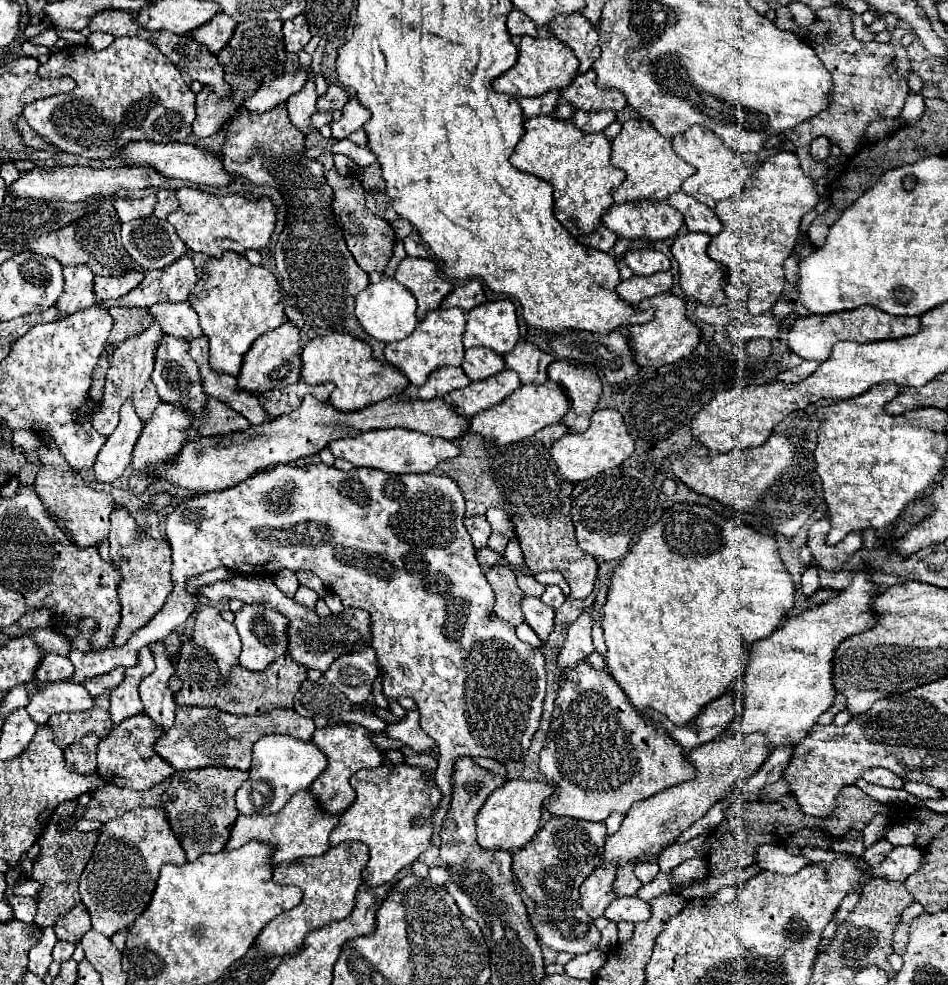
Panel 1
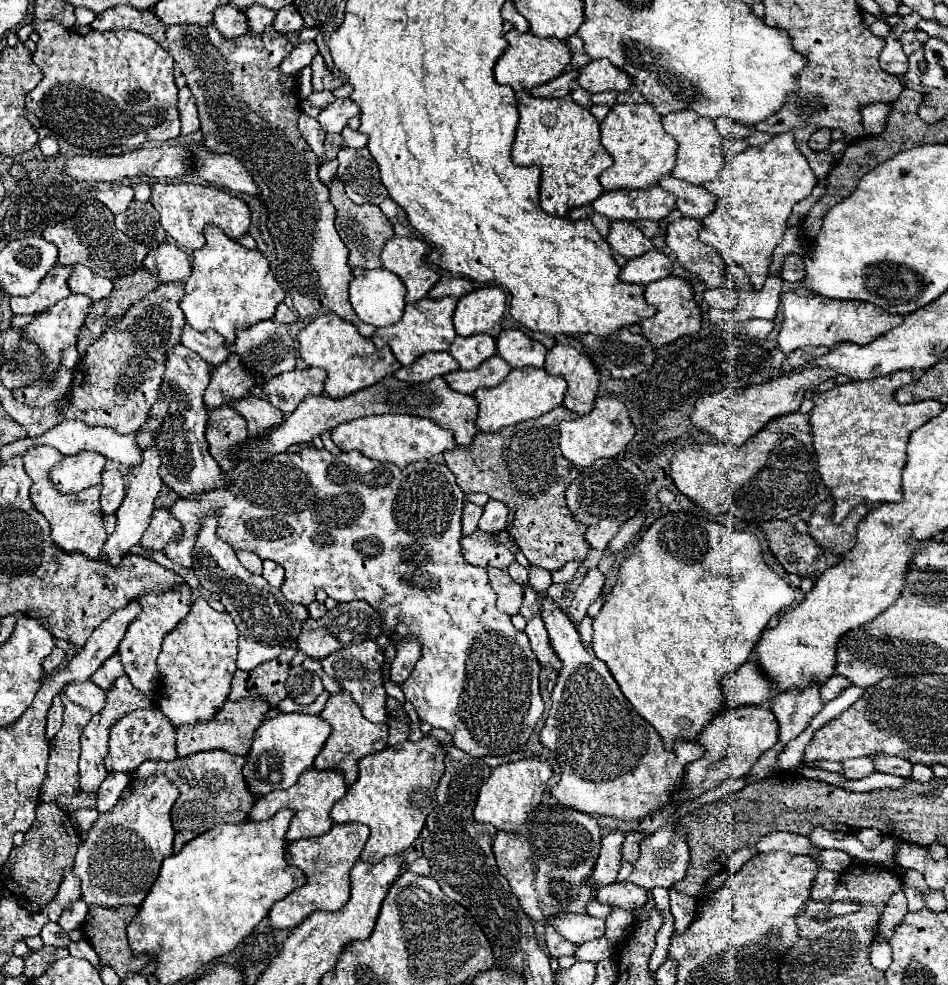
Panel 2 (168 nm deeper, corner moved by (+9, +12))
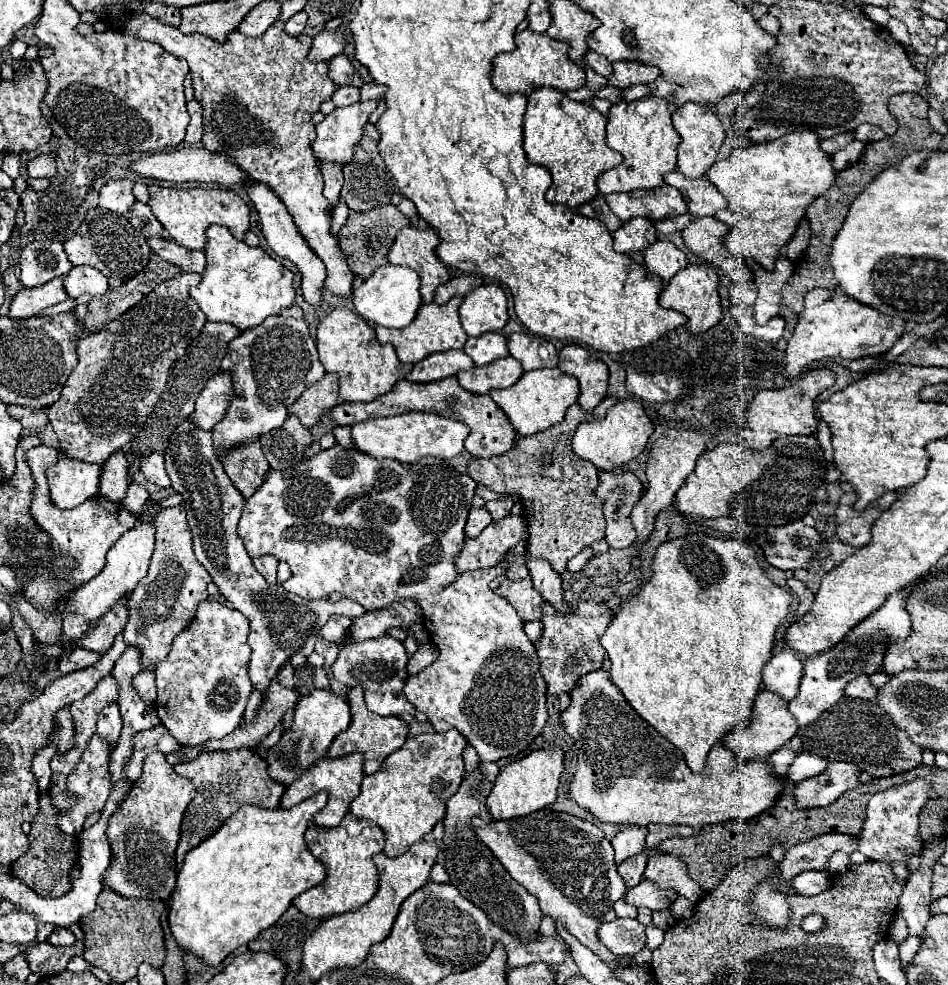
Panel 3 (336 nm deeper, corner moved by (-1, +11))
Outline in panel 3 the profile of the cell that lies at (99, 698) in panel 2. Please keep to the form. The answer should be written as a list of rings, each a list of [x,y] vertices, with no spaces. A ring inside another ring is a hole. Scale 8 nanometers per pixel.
[[[110,701],[102,713],[98,715],[98,733],[102,733],[104,739],[108,739],[108,743],[114,747],[118,737],[120,737],[120,729],[122,729],[122,719],[120,719],[120,711],[118,711],[118,703]]]

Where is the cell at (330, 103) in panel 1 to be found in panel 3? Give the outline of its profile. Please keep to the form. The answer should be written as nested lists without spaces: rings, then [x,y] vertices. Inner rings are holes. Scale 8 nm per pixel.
[[[336,55],[336,57],[332,57],[332,61],[328,61],[328,77],[340,87],[344,87],[344,85],[360,87],[362,85],[362,79],[354,71],[354,67],[346,59],[346,55]]]

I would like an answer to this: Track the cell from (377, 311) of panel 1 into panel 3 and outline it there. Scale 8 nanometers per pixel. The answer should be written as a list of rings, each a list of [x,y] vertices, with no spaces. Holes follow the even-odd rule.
[[[400,265],[380,267],[354,291],[356,313],[374,325],[392,327],[392,329],[408,327],[422,305],[418,287],[420,287],[420,279],[410,267],[400,267]]]

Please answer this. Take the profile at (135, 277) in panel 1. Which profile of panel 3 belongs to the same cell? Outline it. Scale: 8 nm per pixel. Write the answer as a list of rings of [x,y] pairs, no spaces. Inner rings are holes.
[[[88,265],[74,267],[66,275],[64,285],[66,285],[66,291],[72,299],[76,299],[84,293],[90,297],[102,297],[110,289],[108,279],[100,271],[96,271],[94,267],[88,267]]]

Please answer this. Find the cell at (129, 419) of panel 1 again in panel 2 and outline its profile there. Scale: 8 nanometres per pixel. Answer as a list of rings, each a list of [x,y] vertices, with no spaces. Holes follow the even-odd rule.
[[[80,452],[74,456],[64,456],[60,464],[50,468],[50,482],[62,494],[76,494],[90,486],[100,484],[106,458],[96,452]]]

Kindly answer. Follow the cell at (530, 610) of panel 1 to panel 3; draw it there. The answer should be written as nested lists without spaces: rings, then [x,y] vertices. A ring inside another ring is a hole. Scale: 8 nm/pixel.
[[[580,601],[578,609],[572,608],[572,615],[568,617],[560,617],[550,605],[542,605],[542,637],[534,643],[540,655],[540,671],[546,679],[548,685],[548,693],[552,695],[560,695],[560,693],[570,693],[572,687],[576,685],[576,681],[592,671],[602,667],[604,661],[604,649],[602,645],[598,645],[600,635],[604,633],[606,625],[612,619],[612,611],[602,603],[594,603],[594,601]]]

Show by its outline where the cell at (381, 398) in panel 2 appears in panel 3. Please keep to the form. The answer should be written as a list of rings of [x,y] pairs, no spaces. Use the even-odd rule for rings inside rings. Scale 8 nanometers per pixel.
[[[446,377],[442,381],[434,383],[412,383],[408,379],[402,379],[394,385],[392,391],[384,393],[382,397],[376,397],[370,403],[340,403],[328,411],[328,417],[336,425],[356,425],[360,421],[388,417],[388,415],[400,415],[406,411],[428,411],[434,415],[442,415],[448,419],[456,419],[464,425],[468,425],[470,433],[466,438],[466,451],[472,457],[492,457],[506,453],[516,439],[516,433],[506,419],[504,411],[490,399],[490,395],[474,395],[460,387],[456,377]]]

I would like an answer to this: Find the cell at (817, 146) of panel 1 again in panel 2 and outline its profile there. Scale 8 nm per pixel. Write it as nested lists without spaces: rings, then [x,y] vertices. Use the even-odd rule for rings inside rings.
[[[826,128],[814,132],[814,134],[810,136],[810,140],[808,140],[808,146],[810,146],[812,150],[828,150],[828,146],[830,146],[830,142],[832,142],[830,134],[832,134],[832,132],[826,130]]]

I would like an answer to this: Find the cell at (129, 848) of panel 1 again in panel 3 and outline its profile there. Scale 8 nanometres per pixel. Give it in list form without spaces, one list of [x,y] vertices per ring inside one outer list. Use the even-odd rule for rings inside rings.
[[[162,753],[148,755],[142,777],[134,783],[122,809],[108,821],[106,835],[112,849],[112,861],[102,875],[104,887],[130,899],[166,901],[176,885],[174,851],[180,839],[182,815],[194,797],[194,785],[176,775]]]

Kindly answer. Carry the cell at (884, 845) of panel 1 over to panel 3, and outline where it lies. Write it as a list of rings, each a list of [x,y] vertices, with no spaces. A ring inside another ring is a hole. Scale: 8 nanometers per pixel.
[[[914,779],[912,783],[876,793],[868,801],[866,821],[858,835],[858,851],[874,861],[882,861],[884,857],[890,857],[892,859],[890,867],[900,879],[908,879],[904,853],[921,853],[922,851],[922,841],[918,838],[919,813],[928,801],[928,789],[930,789],[928,781]]]

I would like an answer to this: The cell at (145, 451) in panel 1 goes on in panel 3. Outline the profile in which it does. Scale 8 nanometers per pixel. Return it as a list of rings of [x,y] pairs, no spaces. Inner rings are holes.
[[[146,505],[138,513],[134,513],[134,517],[136,517],[134,527],[130,531],[126,531],[114,543],[114,547],[108,551],[104,569],[94,579],[84,583],[66,601],[66,617],[64,617],[64,631],[62,631],[66,639],[80,639],[86,633],[86,629],[90,629],[90,625],[94,625],[100,619],[100,615],[104,615],[124,593],[132,591],[138,585],[138,581],[146,575],[148,561],[150,561],[152,551],[154,551],[156,527],[152,525],[152,519],[156,517],[156,513]]]

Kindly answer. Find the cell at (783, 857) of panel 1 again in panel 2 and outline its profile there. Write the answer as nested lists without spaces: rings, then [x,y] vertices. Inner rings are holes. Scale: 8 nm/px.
[[[822,850],[818,856],[818,862],[820,862],[820,868],[832,870],[832,872],[842,872],[844,868],[850,866],[852,856],[846,854],[844,850]]]

